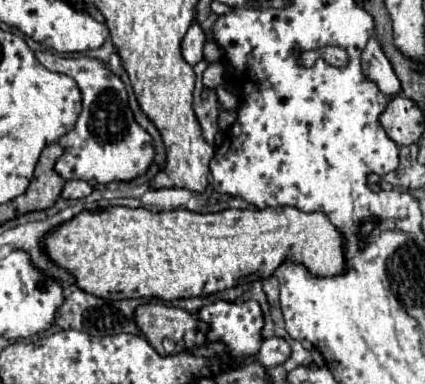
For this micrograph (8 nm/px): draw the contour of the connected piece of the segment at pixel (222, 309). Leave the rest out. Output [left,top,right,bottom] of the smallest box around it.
[200,300,264,358]

